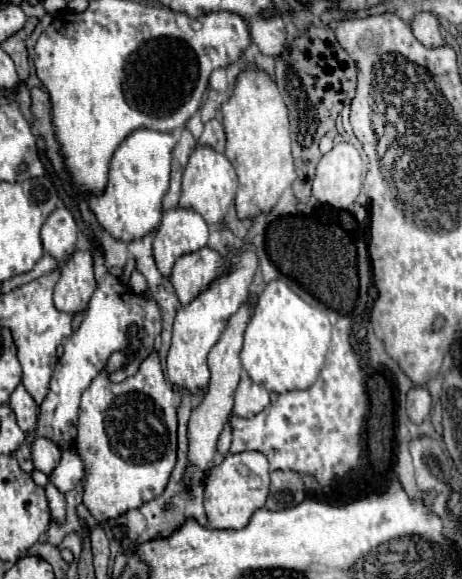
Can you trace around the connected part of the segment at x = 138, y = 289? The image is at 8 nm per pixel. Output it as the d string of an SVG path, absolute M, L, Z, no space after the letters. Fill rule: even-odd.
M133 271L131 277L129 277L129 287L135 291L135 293L147 293L147 281L145 277L139 273L139 271Z

